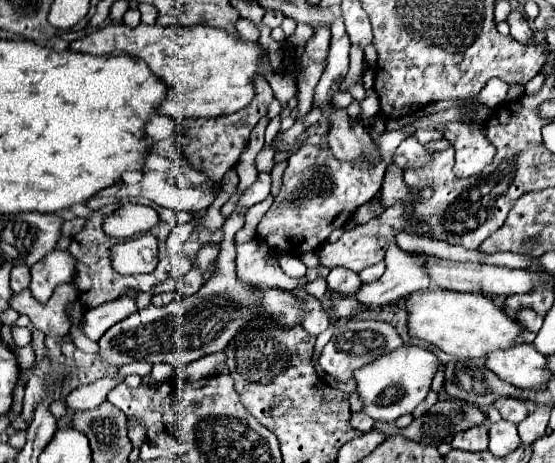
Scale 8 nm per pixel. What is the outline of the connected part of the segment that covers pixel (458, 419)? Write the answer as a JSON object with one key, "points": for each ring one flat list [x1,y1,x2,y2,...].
{"points":[[437,401,433,409,413,419,413,423,401,429,401,433,417,443,439,447,445,439,483,423,487,423,485,413,465,401]]}

